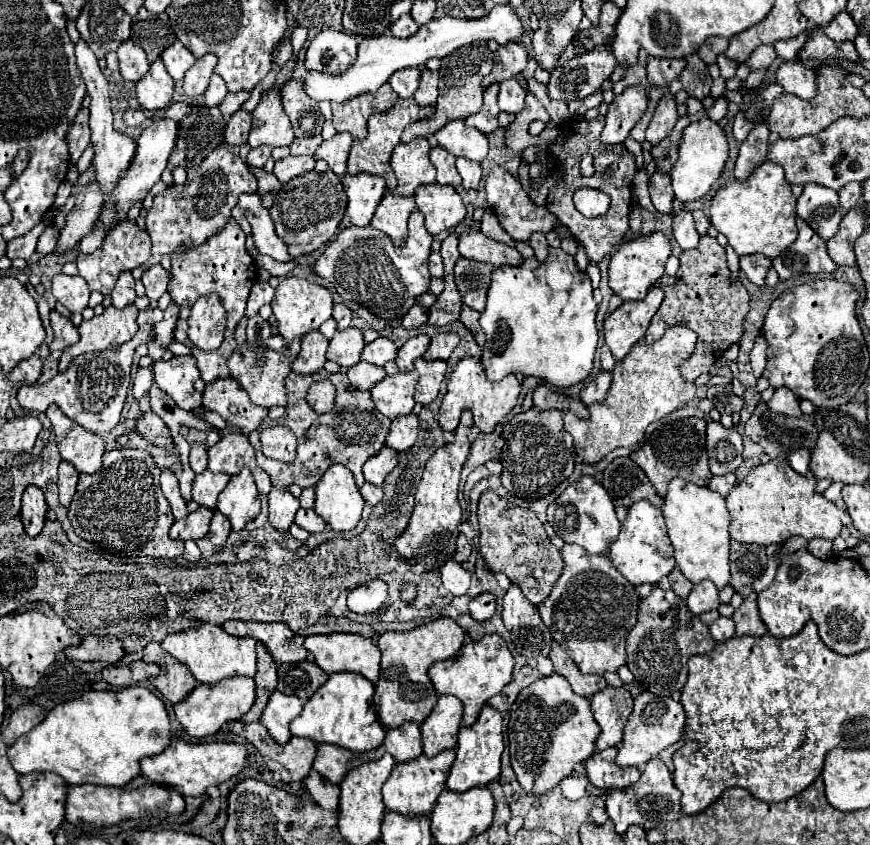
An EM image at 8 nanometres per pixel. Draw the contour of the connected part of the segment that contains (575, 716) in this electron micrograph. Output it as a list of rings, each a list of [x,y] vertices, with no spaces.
[[[552,673],[522,689],[510,709],[508,723],[510,761],[522,789],[532,795],[552,791],[564,777],[574,773],[576,765],[584,763],[596,751],[594,741],[598,733],[590,701],[576,695],[562,675]]]

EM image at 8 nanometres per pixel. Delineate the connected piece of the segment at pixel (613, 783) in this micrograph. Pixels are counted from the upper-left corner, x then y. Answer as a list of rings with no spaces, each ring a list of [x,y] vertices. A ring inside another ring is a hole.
[[[614,747],[596,751],[586,761],[586,775],[588,775],[590,783],[602,791],[626,789],[640,779],[640,771],[636,767],[622,769],[616,765],[616,761],[614,761],[616,753],[618,753],[618,749],[614,749]]]

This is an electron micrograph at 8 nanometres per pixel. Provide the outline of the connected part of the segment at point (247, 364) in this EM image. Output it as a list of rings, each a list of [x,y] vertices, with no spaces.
[[[272,335],[268,339],[268,343],[264,345],[256,345],[252,347],[248,341],[238,345],[234,349],[234,353],[228,359],[228,369],[230,369],[230,377],[234,381],[238,381],[238,385],[250,395],[250,401],[254,405],[260,407],[274,407],[274,405],[282,405],[286,407],[286,387],[284,381],[288,377],[288,373],[292,371],[292,361],[298,357],[300,353],[300,341],[286,341],[280,335]]]

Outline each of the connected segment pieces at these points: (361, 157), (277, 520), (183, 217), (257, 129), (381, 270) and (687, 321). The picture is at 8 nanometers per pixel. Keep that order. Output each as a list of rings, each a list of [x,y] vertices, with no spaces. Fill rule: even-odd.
[[[412,97],[410,99],[400,99],[392,109],[388,109],[386,113],[376,113],[374,117],[368,119],[368,137],[366,139],[354,139],[350,155],[348,155],[348,173],[350,175],[358,175],[358,173],[370,173],[370,175],[378,175],[386,181],[388,191],[396,189],[396,177],[390,171],[390,155],[392,149],[398,145],[400,135],[404,131],[404,127],[408,127],[414,121],[426,119],[434,109],[430,107],[420,107]]]
[[[272,487],[270,495],[268,495],[268,511],[270,511],[268,519],[276,531],[286,533],[290,529],[290,525],[294,523],[298,509],[300,509],[300,503],[288,491],[288,487]]]
[[[224,145],[216,147],[196,169],[188,169],[188,181],[184,185],[172,185],[162,195],[154,197],[154,205],[146,215],[146,231],[152,239],[152,253],[142,267],[132,271],[134,279],[140,279],[144,271],[158,265],[164,255],[184,251],[202,245],[208,237],[224,229],[232,217],[230,211],[238,205],[242,193],[256,193],[256,177],[246,161],[230,153]]]
[[[292,71],[288,73],[286,81],[278,87],[270,87],[262,91],[260,103],[252,111],[252,129],[248,135],[248,145],[250,147],[260,147],[260,145],[290,145],[294,139],[290,121],[282,109],[280,93],[282,87],[292,79]]]
[[[416,209],[408,219],[408,239],[404,247],[392,245],[390,237],[374,227],[346,227],[342,229],[324,253],[316,259],[312,271],[328,279],[336,293],[346,301],[360,303],[380,319],[402,319],[414,305],[416,297],[430,289],[430,255],[432,235],[426,233],[422,213]]]
[[[710,235],[701,236],[696,248],[683,251],[680,256],[680,268],[674,277],[660,277],[654,285],[664,289],[664,301],[656,315],[650,321],[646,343],[658,341],[666,329],[682,325],[692,329],[698,335],[696,351],[680,365],[680,372],[686,381],[694,381],[702,373],[710,371],[720,355],[730,347],[738,345],[744,337],[744,317],[750,309],[748,291],[740,281],[732,281],[726,251]]]

